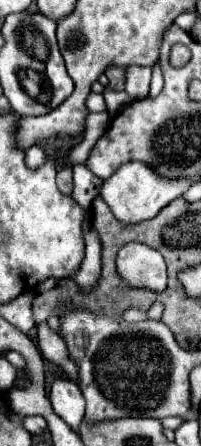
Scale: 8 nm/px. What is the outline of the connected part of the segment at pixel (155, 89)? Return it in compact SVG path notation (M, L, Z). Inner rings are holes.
M159 62L152 66L152 79L150 84L149 96L157 96L163 88L163 76Z

